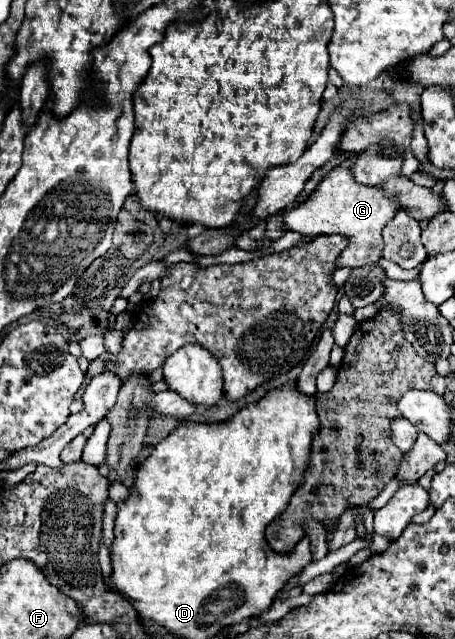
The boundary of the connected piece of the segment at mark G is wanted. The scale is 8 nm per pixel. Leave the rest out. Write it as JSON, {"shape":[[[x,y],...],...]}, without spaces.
{"shape":[[[353,156],[347,158],[339,168],[333,168],[319,186],[311,192],[307,200],[281,212],[283,230],[299,232],[305,238],[321,236],[321,234],[339,234],[349,238],[345,252],[337,258],[337,268],[359,268],[365,264],[373,264],[381,258],[383,252],[383,226],[395,216],[397,202],[389,200],[379,186],[363,186],[353,180],[349,166],[353,164]]]}

